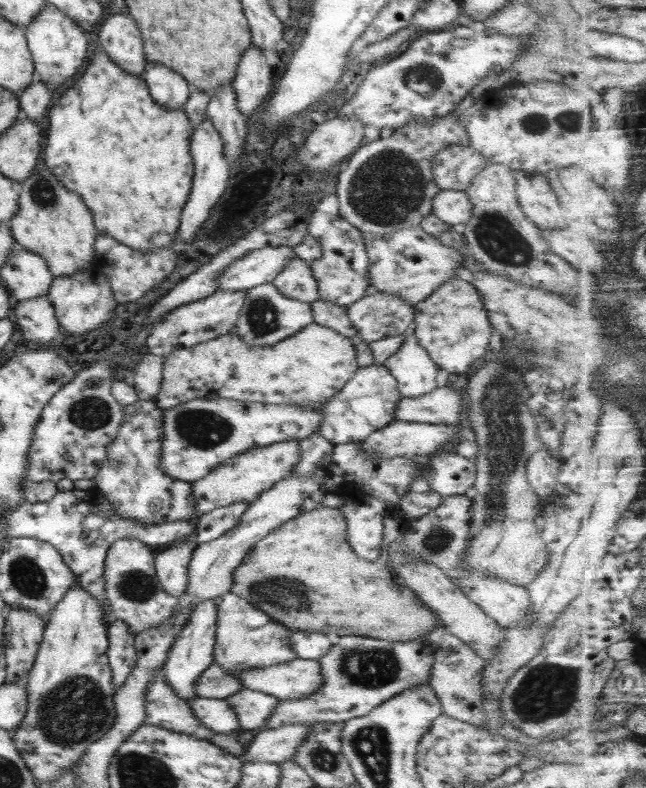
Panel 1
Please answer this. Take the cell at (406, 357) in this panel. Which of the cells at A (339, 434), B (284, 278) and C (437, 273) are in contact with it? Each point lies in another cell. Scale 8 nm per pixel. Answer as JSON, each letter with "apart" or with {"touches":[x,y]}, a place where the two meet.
{"A":{"touches":[392,378]},"B":"apart","C":"apart"}

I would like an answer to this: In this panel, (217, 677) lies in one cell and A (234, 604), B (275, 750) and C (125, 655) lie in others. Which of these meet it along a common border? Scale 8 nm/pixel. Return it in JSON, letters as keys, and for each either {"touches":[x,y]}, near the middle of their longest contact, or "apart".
{"A":{"touches":[220,667]},"B":"apart","C":"apart"}

